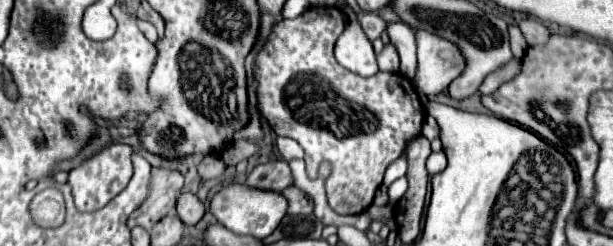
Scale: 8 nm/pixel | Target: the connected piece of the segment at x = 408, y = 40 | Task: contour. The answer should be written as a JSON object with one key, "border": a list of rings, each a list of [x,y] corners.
{"border":[[[392,22],[388,26],[388,36],[396,44],[396,50],[400,54],[400,72],[406,78],[414,78],[416,74],[416,36],[410,26],[404,26],[402,22]]]}

